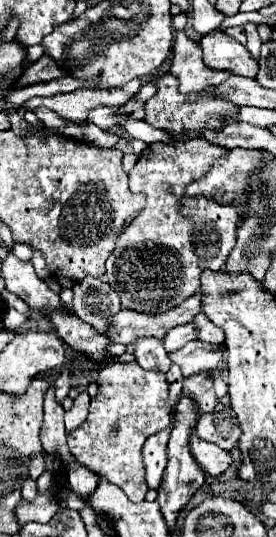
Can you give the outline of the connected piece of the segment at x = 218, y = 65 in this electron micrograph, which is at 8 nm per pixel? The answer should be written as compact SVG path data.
M214 30L206 36L202 36L200 46L204 50L204 64L210 70L224 70L236 76L246 76L246 78L256 78L258 62L252 58L252 54L230 38L228 34Z

